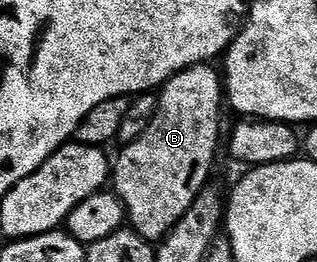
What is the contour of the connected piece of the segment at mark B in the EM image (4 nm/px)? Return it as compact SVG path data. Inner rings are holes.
M199 63L196 67L185 69L181 73L177 73L168 83L163 84L157 95L157 106L155 116L151 118L151 124L145 129L145 133L141 133L141 137L137 137L132 143L126 144L122 148L123 152L119 155L119 160L113 163L113 190L118 195L119 200L123 203L126 222L129 224L130 230L136 231L140 237L148 241L159 241L168 236L177 225L185 213L193 205L193 201L203 189L208 186L207 178L211 175L211 166L215 163L215 150L219 147L219 103L225 99L225 84L218 70L214 71L214 66L206 63Z

